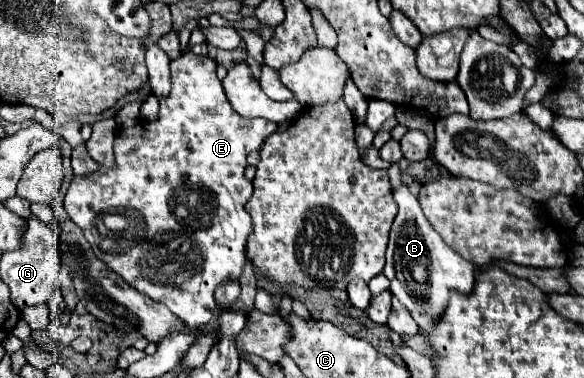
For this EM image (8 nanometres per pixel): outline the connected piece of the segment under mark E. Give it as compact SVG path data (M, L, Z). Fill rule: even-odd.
M192 51L190 53L184 53L182 57L170 61L170 71L172 71L172 79L174 79L174 87L172 87L172 93L170 97L162 99L160 101L160 115L156 121L152 123L138 123L134 125L132 129L122 129L114 141L114 155L116 155L116 167L114 169L108 169L108 167L100 167L100 171L96 173L90 173L90 175L84 175L84 177L74 177L68 191L66 191L66 197L64 197L64 207L66 207L66 213L68 217L82 229L84 237L88 239L90 247L94 249L96 257L102 259L116 275L120 275L128 285L132 285L136 291L148 295L150 299L154 301L160 301L164 303L176 317L180 317L184 323L186 323L186 329L188 331L194 331L194 329L202 329L202 325L206 325L214 315L216 315L216 301L214 301L214 291L218 285L222 285L226 279L238 279L240 273L242 273L242 267L246 263L246 255L244 255L244 247L246 247L246 241L248 241L248 235L250 235L250 215L246 213L244 209L244 203L250 199L252 195L252 183L244 177L244 169L246 169L246 157L248 153L252 151L260 151L262 143L278 129L276 123L272 121L266 121L266 119L246 119L242 115L238 115L226 93L224 93L224 87L222 87L222 81L216 77L216 63L210 59L210 57L200 57L200 55L194 55ZM188 191L196 191L196 209L190 209L190 221L186 223L180 223L174 215L174 207L184 201L186 193ZM116 211L130 211L130 213L140 213L140 215L148 215L148 233L146 239L156 239L156 241L138 241L138 243L130 243L132 237L128 237L130 231L122 231L122 233L116 233L116 231L110 231L106 225L104 225L104 215L110 215L110 213L116 213Z

